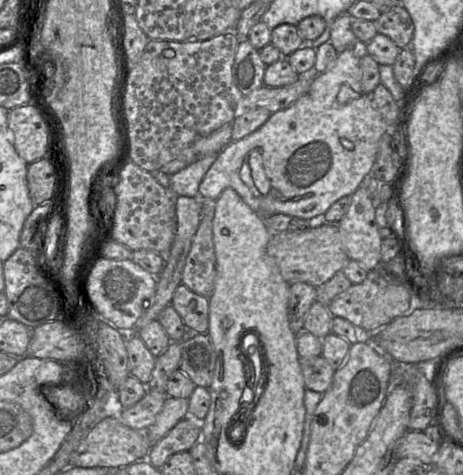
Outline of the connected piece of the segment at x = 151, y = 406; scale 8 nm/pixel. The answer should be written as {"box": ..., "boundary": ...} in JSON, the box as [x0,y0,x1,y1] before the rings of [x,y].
{"box":[120,391,166,429],"boundary":[[[147,391],[137,403],[120,413],[120,421],[132,429],[148,428],[161,411],[166,397],[166,393]]]}

